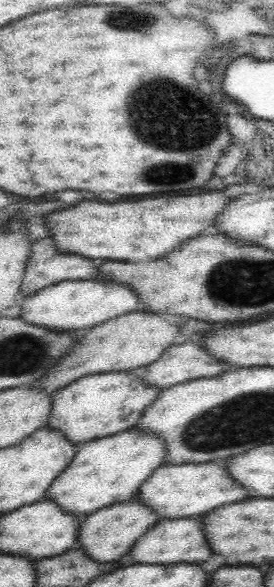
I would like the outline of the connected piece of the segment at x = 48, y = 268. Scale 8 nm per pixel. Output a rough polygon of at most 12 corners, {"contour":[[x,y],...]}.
{"contour":[[53,236],[36,239],[21,292],[91,279],[104,259],[61,252]]}

